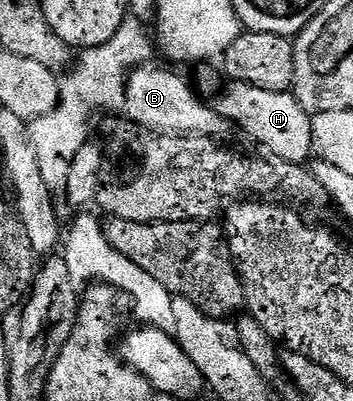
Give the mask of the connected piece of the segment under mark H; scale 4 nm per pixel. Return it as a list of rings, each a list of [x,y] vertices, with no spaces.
[[[240,81],[230,82],[228,87],[215,103],[215,110],[222,120],[238,123],[251,138],[261,142],[264,150],[283,157],[283,161],[304,164],[305,158],[314,154],[313,120],[296,94],[259,89]]]

